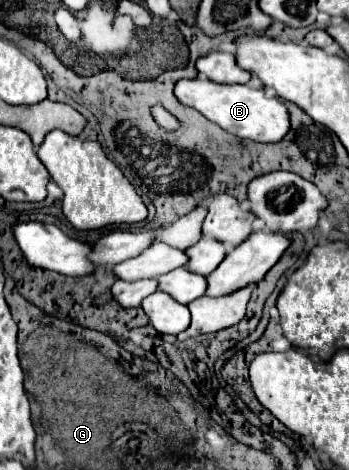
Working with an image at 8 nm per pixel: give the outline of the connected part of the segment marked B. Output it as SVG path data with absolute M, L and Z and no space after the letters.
M179 80L175 84L175 96L181 104L195 108L211 122L219 124L229 134L235 134L245 140L255 140L263 144L279 142L289 132L289 110L275 98L267 96L263 90L253 90L243 84L217 84L211 80Z

